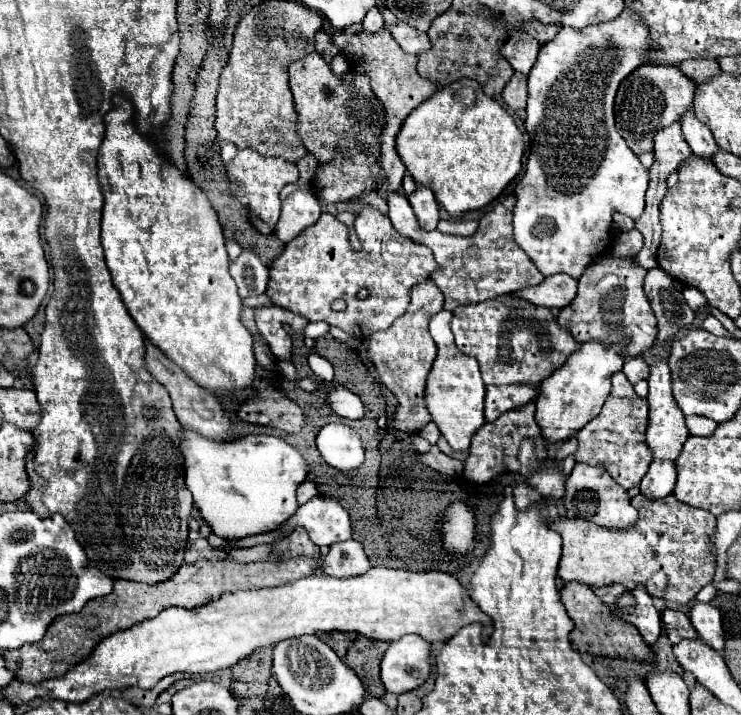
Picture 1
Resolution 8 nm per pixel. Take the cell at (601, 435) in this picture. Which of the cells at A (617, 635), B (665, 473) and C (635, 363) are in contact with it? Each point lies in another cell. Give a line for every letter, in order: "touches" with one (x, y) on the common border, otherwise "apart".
A: apart
B: touches (646, 471)
C: touches (626, 378)

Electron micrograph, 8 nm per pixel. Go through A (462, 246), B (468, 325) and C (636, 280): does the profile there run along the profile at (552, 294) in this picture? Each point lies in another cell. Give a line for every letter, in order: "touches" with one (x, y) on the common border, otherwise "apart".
A: touches (530, 287)
B: touches (531, 301)
C: touches (574, 296)

